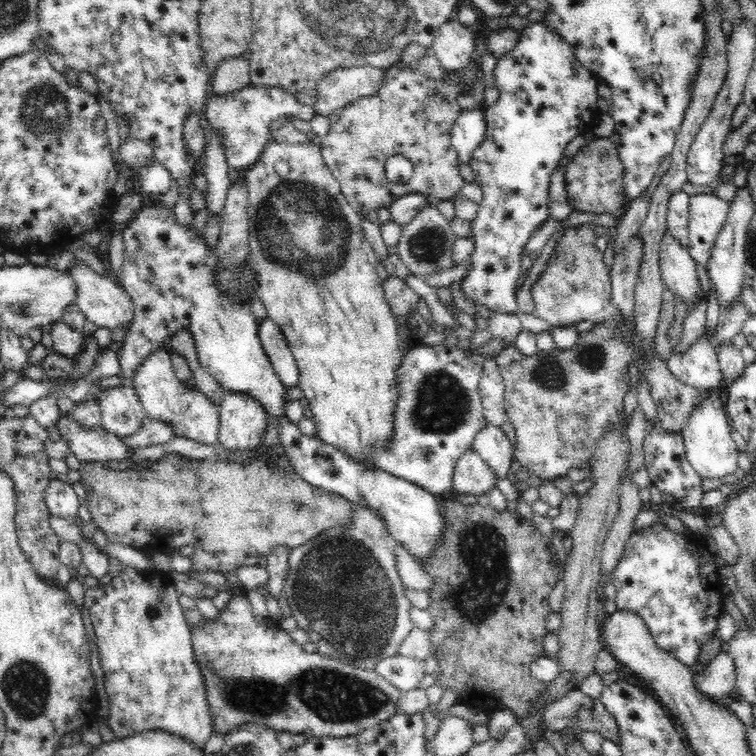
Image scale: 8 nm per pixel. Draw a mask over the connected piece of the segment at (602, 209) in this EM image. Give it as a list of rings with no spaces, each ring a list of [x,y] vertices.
[[[595,137],[589,141],[572,157],[572,162],[564,170],[565,189],[574,211],[612,214],[617,220],[624,216],[629,208],[624,201],[624,165],[610,137]]]

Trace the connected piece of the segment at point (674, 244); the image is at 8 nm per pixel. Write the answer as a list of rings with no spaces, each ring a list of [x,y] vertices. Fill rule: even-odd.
[[[668,230],[660,243],[658,260],[665,288],[694,309],[694,300],[698,296],[696,263],[689,249],[678,243]]]

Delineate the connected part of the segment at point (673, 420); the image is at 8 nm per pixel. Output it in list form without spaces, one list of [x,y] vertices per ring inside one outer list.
[[[654,353],[649,358],[649,361],[642,363],[641,366],[643,370],[645,370],[645,380],[649,383],[651,396],[657,408],[657,417],[660,423],[662,423],[662,427],[664,427],[667,432],[682,433],[686,422],[688,422],[688,418],[690,418],[690,414],[694,412],[694,408],[696,408],[698,404],[702,404],[704,392],[708,390],[697,389],[678,380],[678,378],[670,372],[670,369],[668,369],[666,361],[662,360],[657,353]]]

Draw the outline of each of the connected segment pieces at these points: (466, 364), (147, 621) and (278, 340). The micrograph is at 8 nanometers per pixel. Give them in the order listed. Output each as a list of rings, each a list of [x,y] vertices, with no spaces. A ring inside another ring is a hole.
[[[416,340],[407,349],[401,349],[401,361],[397,370],[398,398],[393,410],[394,434],[388,448],[370,448],[368,459],[376,469],[402,478],[428,493],[440,498],[447,497],[453,489],[453,475],[458,460],[472,449],[476,434],[487,425],[479,380],[483,375],[484,357],[470,353],[447,343],[426,344]]]
[[[128,566],[121,576],[112,578],[110,584],[86,590],[82,606],[88,610],[96,633],[96,648],[110,706],[106,723],[115,738],[126,738],[147,730],[165,730],[203,748],[214,731],[212,714],[193,651],[191,625],[182,612],[179,594],[168,574],[138,571]]]
[[[270,317],[260,320],[259,340],[280,380],[287,388],[298,384],[298,365],[282,329]]]

